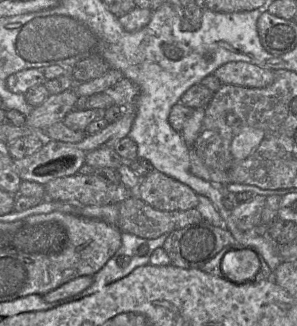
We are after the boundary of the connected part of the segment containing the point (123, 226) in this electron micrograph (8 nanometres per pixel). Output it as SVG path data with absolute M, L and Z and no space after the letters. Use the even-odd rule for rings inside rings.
M135 193L119 203L117 228L144 239L156 239L161 235L205 221L198 209L162 211L153 208Z

